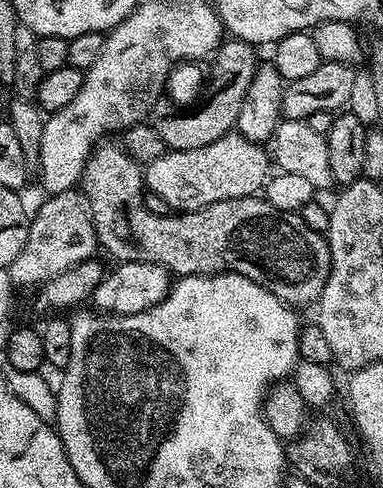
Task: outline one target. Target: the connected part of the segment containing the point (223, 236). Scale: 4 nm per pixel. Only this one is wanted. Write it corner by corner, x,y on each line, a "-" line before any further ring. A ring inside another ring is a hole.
100,142
96,144
95,149
91,151
91,157
87,160
87,165
83,170
83,179
81,181
81,191
83,194
83,199
87,202
87,210
91,215
91,225
93,226
93,230
95,231
95,239
97,241
98,247
103,247
105,251
108,252
109,255
112,256
112,261
122,262
124,260
144,260
145,262
153,262
154,264
160,264
162,268
166,268
168,272
174,274
176,277
182,278
184,276
216,276
218,272
236,272
237,274
241,274
245,278
249,278
253,282
257,282
257,286
265,286
265,290
269,290
269,294
273,294
277,297
277,299
282,300
285,304
290,304
292,306
300,306
299,304
311,304
314,305
316,301
318,301
319,296
325,290
325,286
327,285
327,279
329,278
329,270
331,269
331,251
329,250
329,246
327,245
327,237
322,232
318,232
317,230
309,230
309,226
305,226
305,222
301,222
301,218
299,217
298,212
286,212
285,210
277,210
277,206
273,206
269,203
262,195
256,194
253,196
246,196
245,198
241,198
240,200
222,200
221,202
213,202
209,206
205,206
204,208
198,208
197,210
193,210
192,212
175,212
172,215
166,216
165,214
153,214
149,210
145,210
145,206
143,205
143,194
145,191
145,185
143,183
143,173
144,169
138,164
137,161
127,153
126,147
122,143
119,144
107,144
108,142

